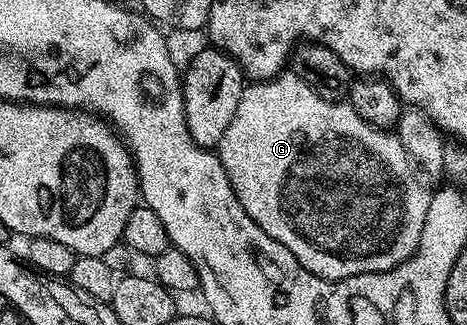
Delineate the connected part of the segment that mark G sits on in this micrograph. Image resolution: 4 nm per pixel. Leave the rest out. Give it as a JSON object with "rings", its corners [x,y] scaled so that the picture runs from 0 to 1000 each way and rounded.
{"rings":[[[625,222],[527,262],[460,471],[529,665],[675,849],[728,862],[820,837],[869,806],[893,769],[921,588],[848,409],[769,369],[745,311],[702,314]]]}

